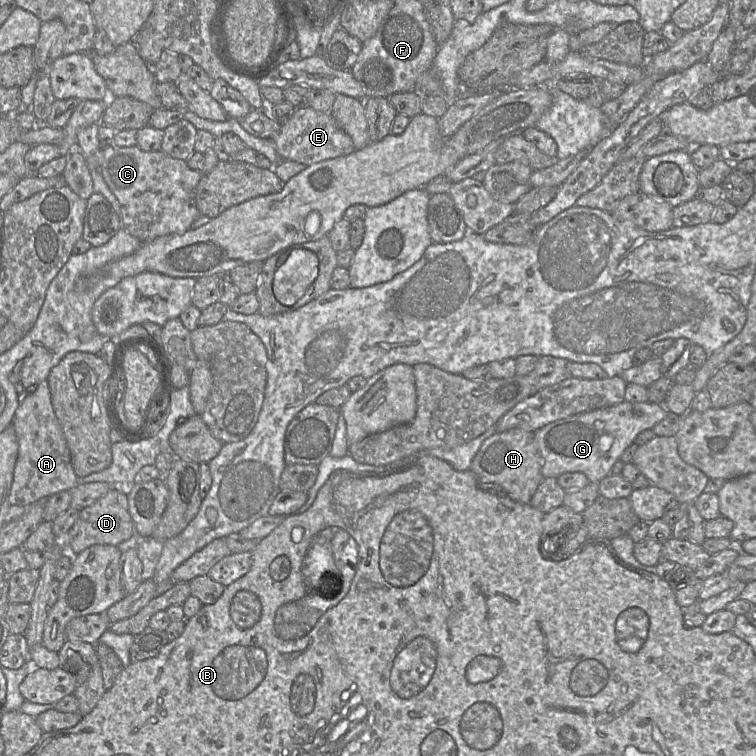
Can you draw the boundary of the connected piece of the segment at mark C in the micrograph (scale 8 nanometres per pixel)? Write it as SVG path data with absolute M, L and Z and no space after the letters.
M103 146L100 149L100 173L119 202L123 228L142 242L170 234L184 234L201 215L195 200L196 188L202 177L201 171L190 169L186 161L175 159L161 150L145 152L137 146Z

